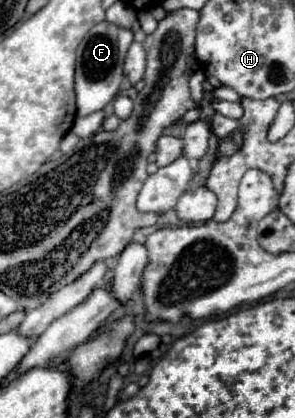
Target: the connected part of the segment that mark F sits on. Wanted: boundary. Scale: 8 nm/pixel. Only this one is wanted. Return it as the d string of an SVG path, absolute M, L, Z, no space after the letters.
M97 23L81 41L77 49L77 69L75 69L75 93L77 93L77 115L85 117L93 111L101 111L119 91L123 79L123 61L129 45L133 43L133 29L119 27L113 23Z

